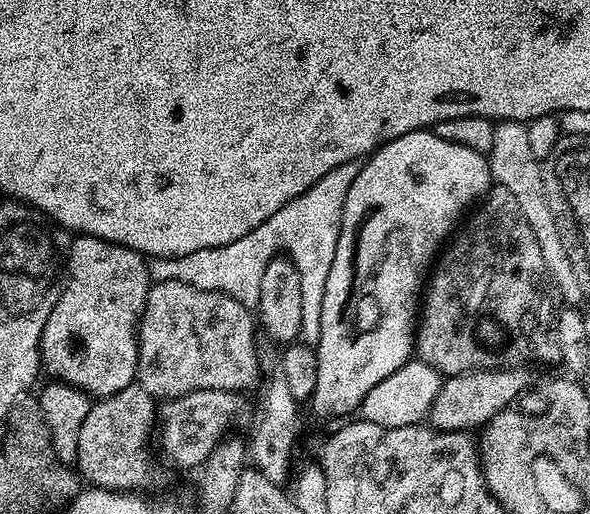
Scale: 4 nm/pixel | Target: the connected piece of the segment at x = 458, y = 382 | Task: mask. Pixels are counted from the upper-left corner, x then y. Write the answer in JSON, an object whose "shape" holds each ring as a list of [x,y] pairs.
{"shape":[[[524,367],[514,369],[477,369],[443,378],[436,402],[432,404],[430,425],[433,429],[472,431],[488,424],[488,420],[509,408],[523,394],[529,392],[532,377]]]}

